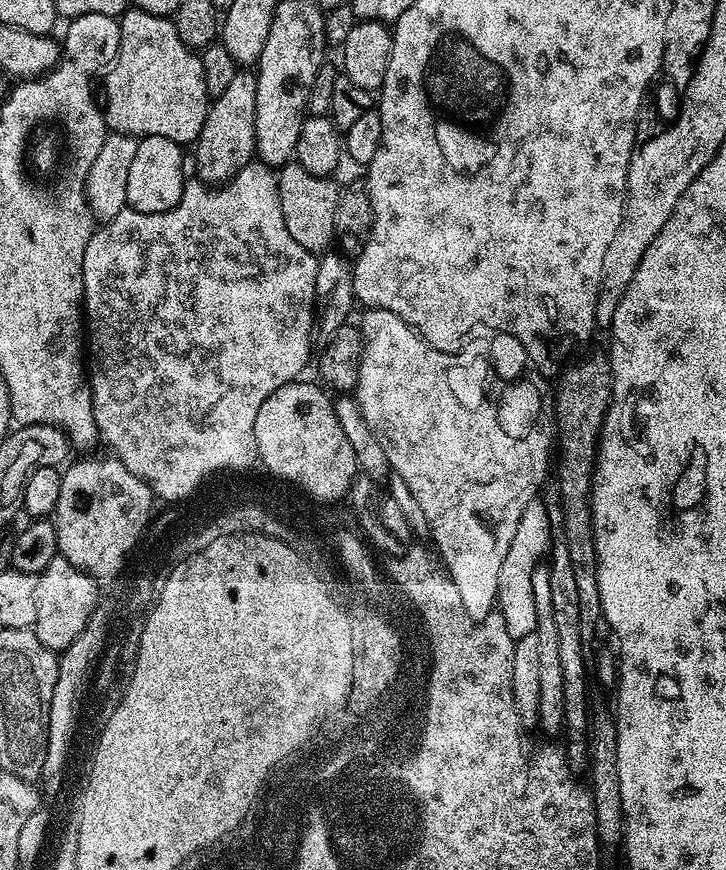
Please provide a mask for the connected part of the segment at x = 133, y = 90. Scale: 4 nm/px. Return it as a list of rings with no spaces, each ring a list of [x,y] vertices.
[[[132,6],[119,17],[119,21],[120,49],[114,63],[107,69],[108,77],[104,80],[104,100],[102,96],[104,121],[112,132],[121,132],[137,138],[142,136],[170,138],[181,146],[191,145],[200,136],[210,103],[200,52],[188,48],[186,42],[178,38],[175,19],[155,16]]]

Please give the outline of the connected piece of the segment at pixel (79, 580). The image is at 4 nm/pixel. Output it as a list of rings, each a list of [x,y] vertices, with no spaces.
[[[59,554],[52,559],[50,566],[46,566],[44,572],[39,573],[39,577],[38,618],[34,631],[38,642],[42,642],[42,646],[60,654],[82,634],[97,608],[102,592],[94,577],[87,576]]]

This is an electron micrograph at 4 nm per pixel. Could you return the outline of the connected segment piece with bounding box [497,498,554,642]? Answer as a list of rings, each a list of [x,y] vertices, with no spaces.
[[[538,498],[531,500],[522,512],[518,527],[514,532],[514,539],[510,542],[505,561],[502,562],[501,573],[498,576],[497,609],[514,642],[536,630],[537,614],[534,607],[533,570],[549,553],[553,539],[552,532],[554,530],[549,522],[547,505]]]

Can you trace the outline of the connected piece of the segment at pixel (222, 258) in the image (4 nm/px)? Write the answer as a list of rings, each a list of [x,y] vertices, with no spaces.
[[[253,162],[248,164],[234,179],[227,180],[225,184],[213,186],[203,182],[185,183],[184,193],[178,202],[178,206],[167,208],[164,212],[139,212],[125,206],[113,220],[107,221],[103,226],[97,227],[92,233],[90,242],[86,246],[84,255],[84,303],[82,305],[83,315],[86,317],[86,356],[90,361],[90,387],[92,389],[92,409],[96,425],[100,431],[103,443],[108,443],[116,459],[121,460],[130,471],[138,478],[146,481],[152,489],[153,497],[171,502],[184,502],[189,493],[189,488],[200,480],[209,470],[248,468],[257,463],[256,443],[254,442],[254,418],[258,418],[258,410],[262,410],[262,402],[274,394],[282,386],[291,384],[293,380],[301,375],[300,372],[308,364],[308,355],[312,352],[312,338],[314,339],[314,313],[317,311],[317,298],[315,296],[315,275],[318,273],[317,257],[313,253],[302,250],[294,238],[290,238],[290,230],[286,230],[286,222],[282,218],[282,202],[278,198],[278,186],[276,185],[277,173],[269,168],[267,164]]]

